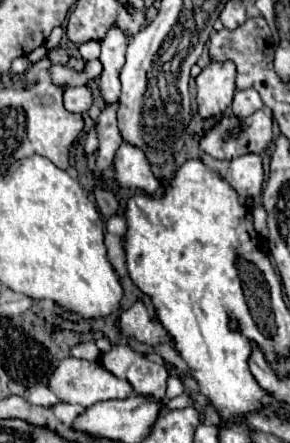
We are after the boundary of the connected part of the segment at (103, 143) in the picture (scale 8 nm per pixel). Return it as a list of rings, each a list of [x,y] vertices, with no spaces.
[[[113,102],[107,108],[103,108],[103,112],[97,120],[97,130],[99,130],[97,168],[99,170],[105,170],[113,162],[115,152],[123,144],[123,138],[121,138],[119,126],[117,126],[117,110],[119,110],[119,102]]]

